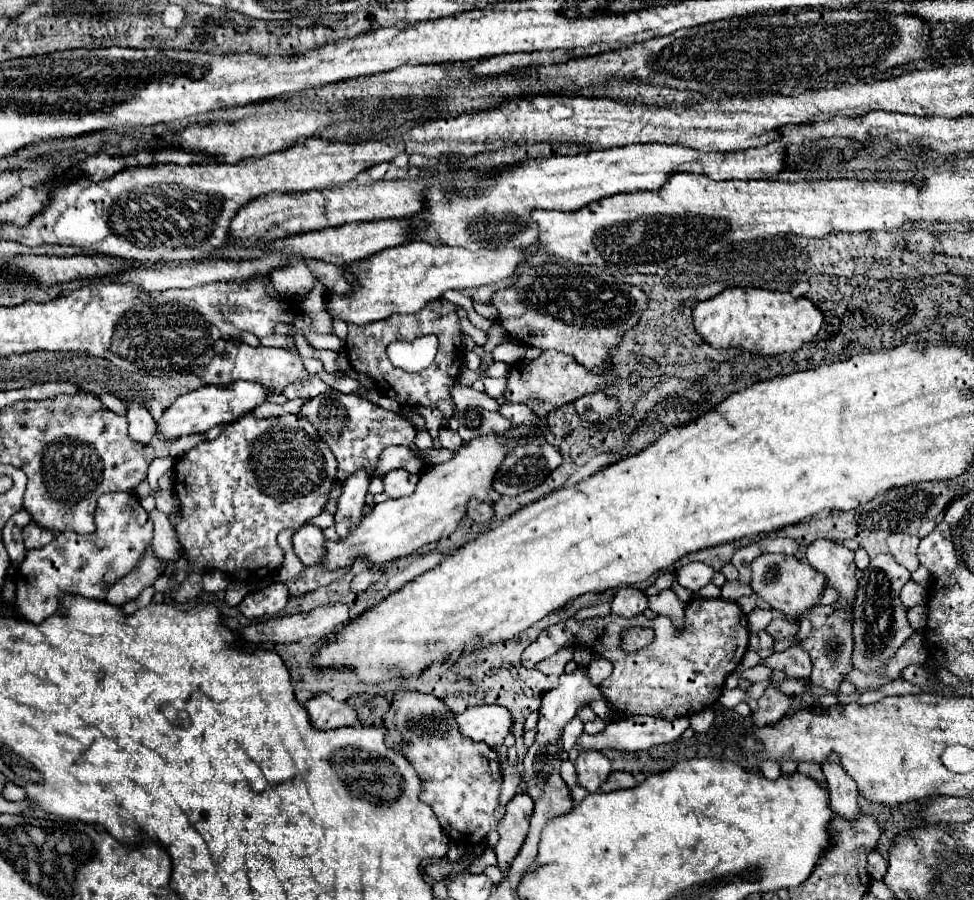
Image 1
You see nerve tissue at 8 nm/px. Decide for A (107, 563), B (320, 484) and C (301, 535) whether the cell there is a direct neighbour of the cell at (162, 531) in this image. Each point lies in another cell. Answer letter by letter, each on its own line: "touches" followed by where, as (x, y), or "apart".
A: touches (153, 527)
B: touches (175, 534)
C: apart

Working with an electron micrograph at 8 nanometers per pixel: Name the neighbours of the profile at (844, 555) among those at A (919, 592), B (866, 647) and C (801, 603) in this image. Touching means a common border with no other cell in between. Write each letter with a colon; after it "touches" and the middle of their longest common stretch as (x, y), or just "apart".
A: apart
B: touches (855, 596)
C: touches (817, 571)

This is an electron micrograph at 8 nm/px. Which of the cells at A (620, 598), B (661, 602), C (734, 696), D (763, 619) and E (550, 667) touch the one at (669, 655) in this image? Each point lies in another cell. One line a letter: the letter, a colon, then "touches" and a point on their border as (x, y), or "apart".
A: touches (624, 616)
B: touches (671, 619)
C: touches (720, 694)
D: touches (747, 624)
E: touches (552, 654)

